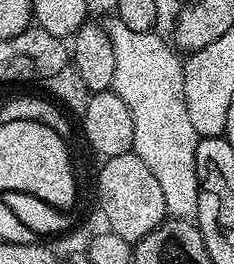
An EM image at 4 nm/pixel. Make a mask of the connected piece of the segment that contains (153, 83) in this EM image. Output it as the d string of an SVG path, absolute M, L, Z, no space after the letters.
M116 20L110 21L107 29L111 36L111 44L115 48L115 80L111 89L119 96L119 100L123 100L123 104L127 104L127 109L131 112L131 124L135 124L135 140L133 141L132 153L139 156L139 160L143 160L143 164L147 164L147 168L151 168L151 173L155 176L156 182L159 183L163 191L163 204L165 205L166 215L173 220L193 220L197 217L197 209L199 208L199 180L197 179L197 165L195 164L195 148L198 144L197 133L195 127L191 124L191 120L187 117L187 104L183 100L183 58L180 53L162 35L148 30L147 32L131 32L131 28L127 28L127 24Z

